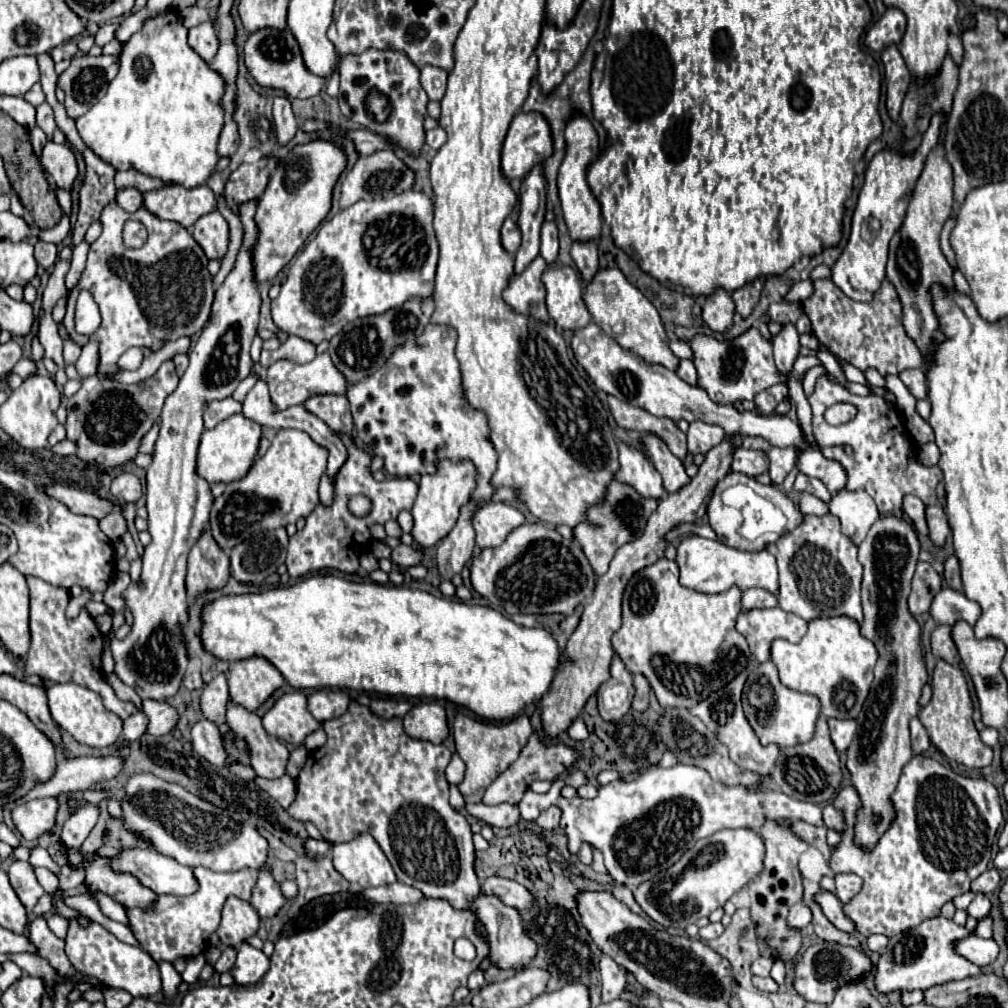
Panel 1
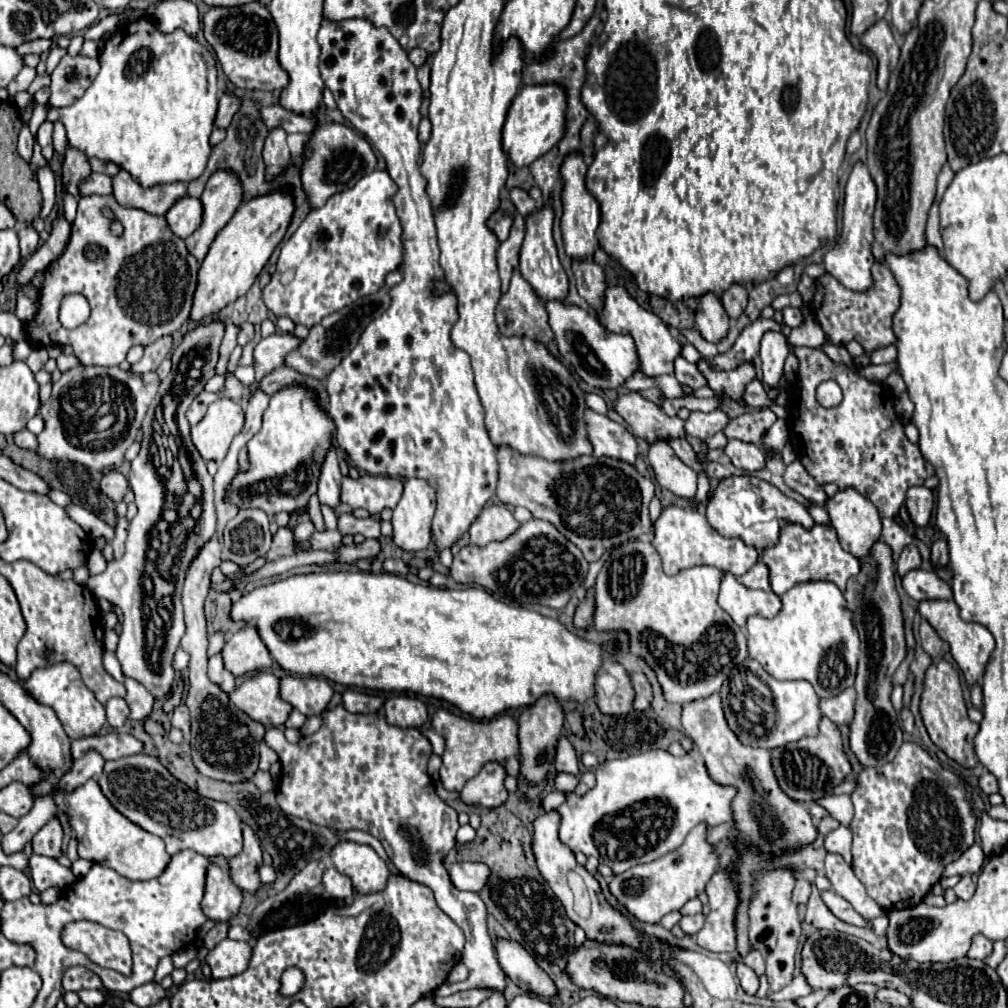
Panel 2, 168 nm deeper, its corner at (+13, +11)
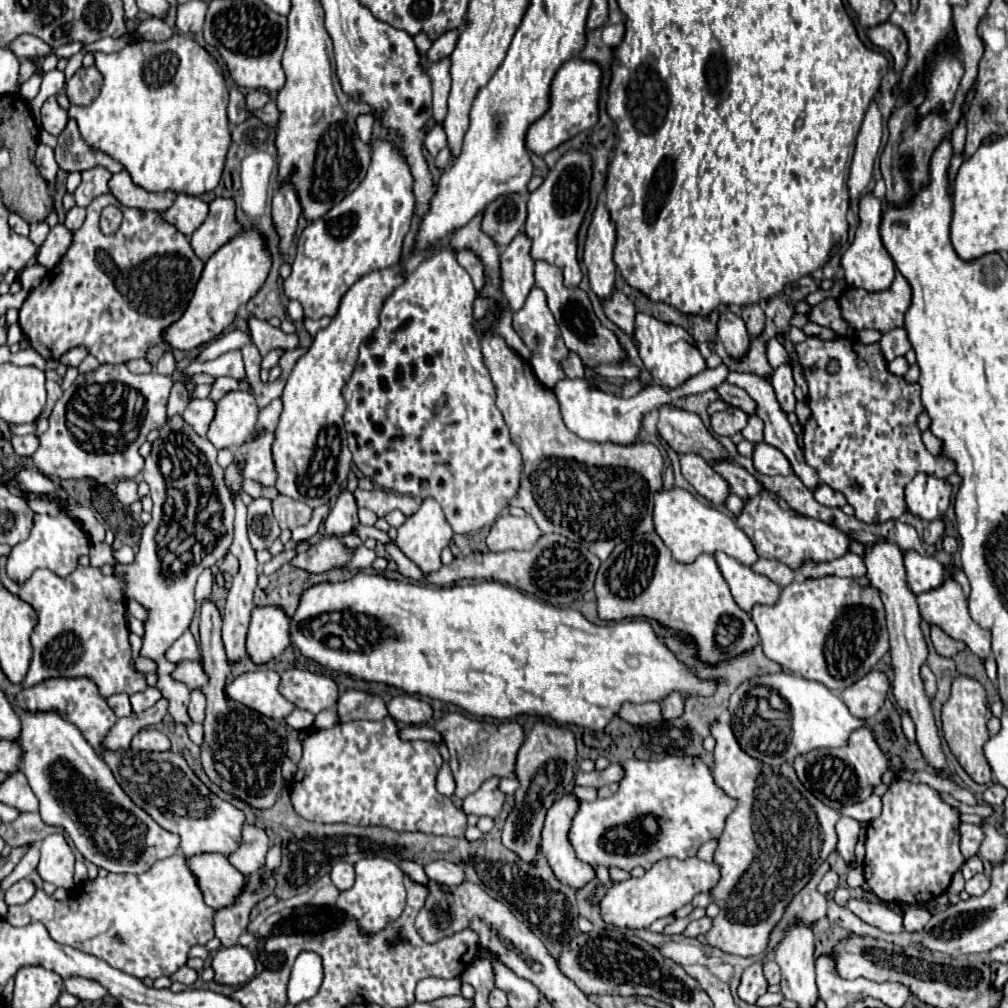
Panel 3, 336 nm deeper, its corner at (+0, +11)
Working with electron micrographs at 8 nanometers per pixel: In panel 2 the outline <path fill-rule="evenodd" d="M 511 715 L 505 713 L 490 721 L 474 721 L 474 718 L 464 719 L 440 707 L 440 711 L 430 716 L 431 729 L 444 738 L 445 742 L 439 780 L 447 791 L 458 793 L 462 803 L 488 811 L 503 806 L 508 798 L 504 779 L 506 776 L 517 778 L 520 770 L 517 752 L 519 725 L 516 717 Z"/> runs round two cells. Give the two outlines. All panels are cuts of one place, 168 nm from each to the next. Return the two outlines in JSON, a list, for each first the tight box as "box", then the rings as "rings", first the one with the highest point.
[{"box":[430,707,520,792],"rings":[[[440,707],[440,711],[430,716],[431,729],[444,738],[445,742],[439,780],[447,791],[460,792],[467,781],[480,773],[484,765],[493,761],[498,761],[502,765],[507,776],[517,778],[520,770],[517,752],[519,725],[516,717],[510,717],[511,715],[512,713],[505,713],[489,719],[490,721],[474,721],[474,718],[464,719]]]},{"box":[458,761,509,811],"rings":[[[498,761],[489,762],[476,777],[466,782],[458,792],[459,799],[466,805],[480,807],[483,811],[504,805],[509,792],[504,787],[507,774]]]}]

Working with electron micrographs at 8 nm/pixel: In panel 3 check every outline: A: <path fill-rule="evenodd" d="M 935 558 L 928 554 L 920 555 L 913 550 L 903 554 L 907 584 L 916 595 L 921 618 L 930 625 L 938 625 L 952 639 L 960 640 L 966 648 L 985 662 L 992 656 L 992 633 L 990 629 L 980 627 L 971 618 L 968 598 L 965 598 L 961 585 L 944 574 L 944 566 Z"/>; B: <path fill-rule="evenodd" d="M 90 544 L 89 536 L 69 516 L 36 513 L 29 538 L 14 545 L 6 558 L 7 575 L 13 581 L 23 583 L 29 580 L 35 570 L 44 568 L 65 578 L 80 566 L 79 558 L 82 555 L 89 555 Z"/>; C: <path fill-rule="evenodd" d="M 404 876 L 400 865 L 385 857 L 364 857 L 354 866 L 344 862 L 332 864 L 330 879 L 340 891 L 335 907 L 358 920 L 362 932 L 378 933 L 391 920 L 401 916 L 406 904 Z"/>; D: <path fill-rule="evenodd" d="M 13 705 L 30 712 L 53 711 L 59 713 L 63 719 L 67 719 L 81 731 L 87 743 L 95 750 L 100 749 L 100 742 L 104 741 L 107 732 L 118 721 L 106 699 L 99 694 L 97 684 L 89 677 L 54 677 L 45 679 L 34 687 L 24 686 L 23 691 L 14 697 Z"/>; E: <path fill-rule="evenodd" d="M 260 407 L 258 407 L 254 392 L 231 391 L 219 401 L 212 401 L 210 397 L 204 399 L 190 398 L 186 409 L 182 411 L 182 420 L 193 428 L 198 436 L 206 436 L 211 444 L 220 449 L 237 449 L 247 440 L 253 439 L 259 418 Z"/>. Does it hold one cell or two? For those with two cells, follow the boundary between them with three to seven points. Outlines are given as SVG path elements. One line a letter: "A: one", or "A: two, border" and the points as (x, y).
A: two, border (947, 577), (939, 586), (916, 595)
B: one
C: two, border (354, 866), (354, 881), (352, 885), (340, 892)
D: one
E: two, border (216, 402), (213, 418), (208, 426), (206, 435)

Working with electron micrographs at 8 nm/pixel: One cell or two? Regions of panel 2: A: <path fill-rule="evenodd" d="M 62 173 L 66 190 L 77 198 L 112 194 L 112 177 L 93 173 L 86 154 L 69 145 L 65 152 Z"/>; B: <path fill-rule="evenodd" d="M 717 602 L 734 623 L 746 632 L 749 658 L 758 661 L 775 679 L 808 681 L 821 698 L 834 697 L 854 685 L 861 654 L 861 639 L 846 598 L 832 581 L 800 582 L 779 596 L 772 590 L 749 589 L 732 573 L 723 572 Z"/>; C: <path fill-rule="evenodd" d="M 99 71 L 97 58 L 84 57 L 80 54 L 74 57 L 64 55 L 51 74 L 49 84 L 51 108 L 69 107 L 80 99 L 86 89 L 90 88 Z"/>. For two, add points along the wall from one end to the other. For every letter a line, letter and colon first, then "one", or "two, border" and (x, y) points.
A: two, border (92, 173), (90, 172), (77, 183), (77, 195)
B: two, border (780, 596), (779, 610), (773, 616), (765, 618), (751, 615), (746, 620), (744, 628)
C: one

